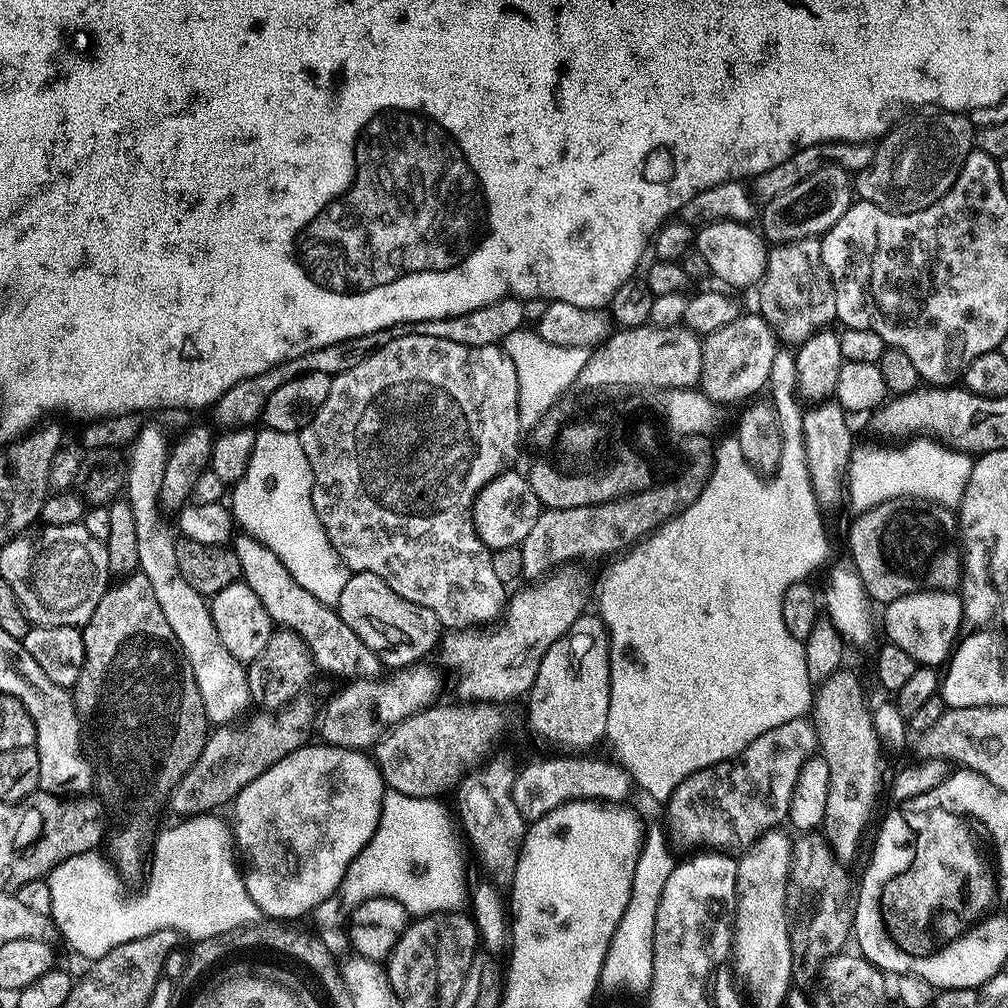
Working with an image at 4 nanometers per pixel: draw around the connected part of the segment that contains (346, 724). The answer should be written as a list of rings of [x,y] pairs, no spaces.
[[[421,662],[415,666],[389,671],[383,678],[373,679],[361,692],[344,692],[333,698],[324,712],[324,726],[319,727],[323,743],[336,748],[368,750],[381,739],[380,724],[391,730],[406,718],[423,712],[436,696],[436,672]]]

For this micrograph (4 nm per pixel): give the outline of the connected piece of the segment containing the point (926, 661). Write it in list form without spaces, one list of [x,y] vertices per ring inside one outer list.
[[[952,590],[906,594],[883,605],[882,612],[887,643],[906,650],[906,654],[910,654],[920,666],[943,665],[956,647],[964,623],[964,601]]]

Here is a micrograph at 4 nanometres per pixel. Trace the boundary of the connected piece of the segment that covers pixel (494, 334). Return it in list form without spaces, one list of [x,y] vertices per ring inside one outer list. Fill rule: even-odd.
[[[515,298],[499,300],[490,306],[482,306],[478,310],[470,310],[461,316],[447,316],[441,320],[419,320],[417,324],[395,324],[393,328],[383,328],[377,332],[371,332],[365,336],[355,336],[349,340],[342,342],[334,342],[330,346],[322,346],[313,352],[302,354],[293,360],[287,360],[285,364],[277,364],[265,370],[262,374],[258,374],[254,378],[246,378],[242,382],[238,382],[230,390],[226,390],[226,394],[222,394],[222,398],[217,400],[214,405],[214,413],[216,412],[216,420],[225,429],[231,430],[235,427],[246,428],[256,423],[263,417],[264,407],[270,398],[270,394],[274,394],[274,390],[278,390],[278,386],[286,386],[286,382],[290,382],[294,378],[298,378],[307,372],[317,372],[318,374],[326,374],[333,377],[342,374],[346,370],[350,370],[350,366],[358,366],[358,362],[362,362],[362,358],[366,358],[374,350],[378,350],[382,346],[386,346],[386,342],[390,342],[394,338],[402,338],[410,334],[422,334],[430,338],[446,338],[450,342],[458,342],[462,346],[490,346],[491,344],[500,346],[510,334],[521,331],[525,327],[526,321],[524,318],[524,304]]]

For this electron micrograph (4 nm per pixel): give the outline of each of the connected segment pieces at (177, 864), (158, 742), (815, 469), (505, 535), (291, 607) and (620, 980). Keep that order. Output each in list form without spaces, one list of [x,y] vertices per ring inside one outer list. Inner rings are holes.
[[[216,814],[190,816],[183,822],[176,822],[180,824],[166,829],[165,832],[163,829],[157,835],[154,855],[150,860],[148,886],[144,894],[134,900],[126,900],[120,894],[122,881],[102,856],[100,858],[91,850],[85,850],[63,860],[46,877],[50,886],[51,918],[56,923],[59,937],[62,940],[64,938],[78,955],[85,956],[88,962],[95,962],[101,960],[110,950],[126,942],[134,942],[134,938],[146,938],[146,934],[155,934],[158,930],[174,930],[187,939],[189,936],[189,941],[195,942],[210,938],[214,934],[226,934],[244,924],[257,923],[262,916],[260,907],[250,898],[244,885],[244,877],[238,868],[236,870],[232,856],[228,853],[230,844],[232,848],[233,833],[229,825],[227,828],[218,817]]]
[[[137,570],[109,587],[108,591],[104,593],[102,602],[98,602],[98,606],[94,606],[94,614],[90,614],[88,623],[84,625],[82,631],[84,633],[84,661],[82,670],[78,674],[78,682],[71,689],[72,701],[76,707],[76,717],[80,720],[82,748],[90,757],[93,769],[99,770],[100,767],[104,767],[104,773],[101,776],[99,773],[95,777],[94,792],[96,788],[97,794],[112,807],[114,815],[124,816],[128,812],[128,800],[124,796],[171,797],[172,789],[183,778],[184,773],[190,771],[193,762],[202,754],[205,743],[209,739],[207,728],[210,724],[210,717],[202,706],[202,694],[198,690],[198,682],[192,673],[190,662],[186,658],[178,638],[174,638],[174,630],[170,630],[170,622],[166,622],[166,614],[162,614],[162,606],[158,606],[158,597],[154,594],[154,586],[150,586],[150,578],[146,578],[143,572]]]
[[[827,401],[807,410],[802,420],[800,439],[804,443],[812,493],[821,511],[828,512],[838,509],[847,497],[848,467],[854,455],[853,429],[850,424],[842,424],[843,418],[848,414],[835,401]]]
[[[512,471],[499,472],[491,482],[482,486],[472,507],[472,521],[478,538],[493,550],[523,544],[526,534],[530,534],[542,511],[540,499],[534,494],[527,475],[523,471]]]
[[[247,534],[241,537],[234,544],[240,575],[243,583],[248,584],[254,594],[258,594],[258,602],[266,606],[266,614],[272,619],[273,625],[298,633],[312,652],[317,669],[321,671],[328,670],[340,676],[379,677],[382,672],[380,659],[368,649],[362,638],[358,638],[358,634],[354,634],[354,630],[350,630],[350,626],[346,626],[346,622],[342,622],[339,611],[331,604],[318,602],[310,590],[302,590],[302,586],[294,582],[290,570],[282,566],[282,558],[278,558],[278,554],[274,554],[274,550],[267,548],[261,540]]]
[[[648,824],[644,833],[644,847],[638,854],[638,864],[634,866],[634,878],[630,886],[630,902],[622,914],[622,922],[612,935],[606,958],[600,971],[599,991],[616,996],[619,992],[629,992],[632,996],[643,997],[652,985],[654,970],[654,918],[658,918],[658,902],[662,902],[662,889],[666,878],[676,869],[677,857],[672,857],[670,842],[663,827]]]

